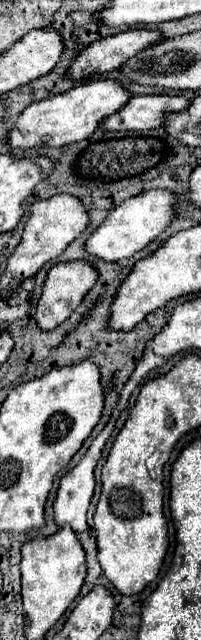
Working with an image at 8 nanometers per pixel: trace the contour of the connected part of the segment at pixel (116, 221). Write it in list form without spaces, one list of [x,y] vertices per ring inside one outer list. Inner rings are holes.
[[[149,190],[143,194],[137,194],[117,208],[109,212],[109,216],[103,220],[103,224],[87,238],[85,242],[85,252],[89,256],[101,258],[105,262],[119,262],[125,258],[131,258],[133,254],[141,252],[151,240],[155,240],[167,224],[173,220],[175,196],[167,190]]]

